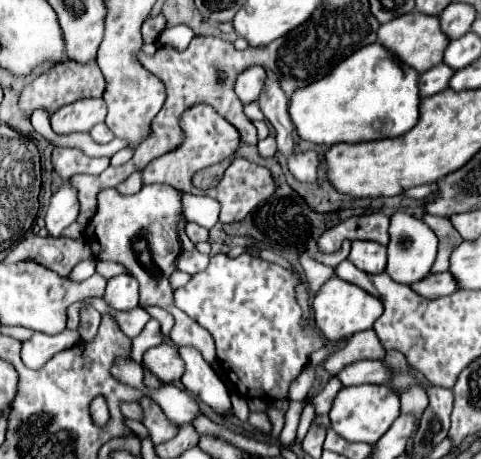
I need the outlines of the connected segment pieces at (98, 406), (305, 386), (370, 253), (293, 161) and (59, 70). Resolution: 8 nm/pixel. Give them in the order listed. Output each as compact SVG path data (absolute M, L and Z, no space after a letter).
M97 397L93 403L91 403L91 417L97 425L105 425L109 421L109 411L107 411L107 405L105 405L105 399L103 397Z
M307 365L305 371L297 379L293 379L293 383L289 387L289 401L303 401L309 395L313 379L315 379L315 369L311 365Z
M353 241L347 259L365 273L385 271L385 247L373 241Z
M315 149L309 151L295 151L289 159L287 159L289 171L295 179L303 181L303 183L315 183L317 179L317 165L319 165L319 155Z
M63 61L53 65L47 73L39 75L37 79L33 79L29 85L23 87L21 95L19 95L19 109L31 117L31 113L39 107L43 107L49 115L53 115L57 109L61 109L63 105L69 105L77 99L85 99L85 97L101 97L105 91L105 77L101 75L101 69L97 67L97 61L89 61L89 63L77 63L77 61Z

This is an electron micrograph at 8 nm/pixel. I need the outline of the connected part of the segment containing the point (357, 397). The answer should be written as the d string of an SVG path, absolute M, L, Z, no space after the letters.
M357 385L357 387L343 387L339 395L333 399L329 421L337 435L347 441L361 441L361 443L377 443L391 423L399 417L399 395L389 389L387 385Z

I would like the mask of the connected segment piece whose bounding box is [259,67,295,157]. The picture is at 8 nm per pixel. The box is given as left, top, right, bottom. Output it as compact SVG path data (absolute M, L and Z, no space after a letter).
M265 67L265 73L267 73L267 79L265 79L265 87L259 95L259 105L261 105L265 119L275 127L275 139L277 139L279 151L285 157L289 157L293 153L293 147L295 147L295 143L291 139L293 123L291 123L289 113L287 113L289 99L281 91L279 81L273 75L273 71L267 71L267 67Z

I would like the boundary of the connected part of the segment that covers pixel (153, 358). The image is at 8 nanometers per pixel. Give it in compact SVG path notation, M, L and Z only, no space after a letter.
M167 343L147 349L143 355L143 367L163 383L175 383L183 373L183 361L177 353L177 347Z

